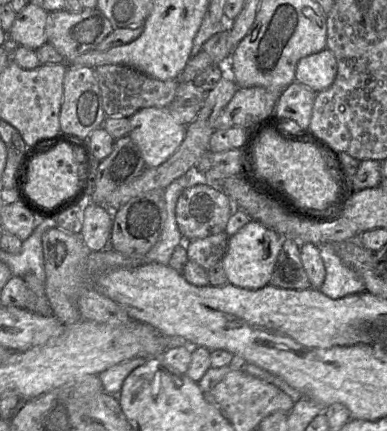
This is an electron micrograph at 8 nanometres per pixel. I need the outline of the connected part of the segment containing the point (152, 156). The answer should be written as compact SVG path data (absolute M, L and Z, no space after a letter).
M149 107L137 111L130 118L128 136L137 145L145 162L146 168L155 168L171 157L183 142L186 126L178 122L167 107Z

